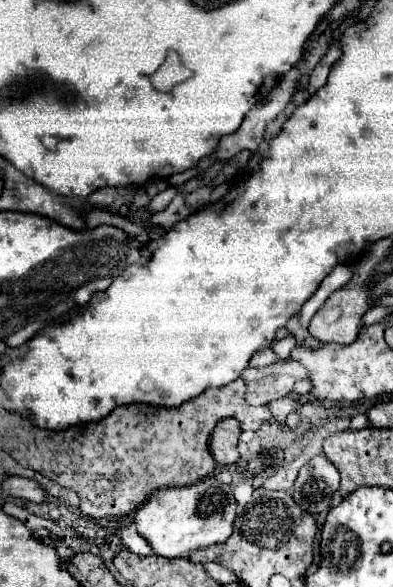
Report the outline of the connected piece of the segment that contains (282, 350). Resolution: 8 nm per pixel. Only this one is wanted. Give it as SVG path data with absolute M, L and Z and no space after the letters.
M288 336L288 338L284 338L284 340L276 340L276 342L272 344L272 350L276 352L278 358L286 360L286 358L290 358L290 352L292 352L294 346L296 346L296 338Z

